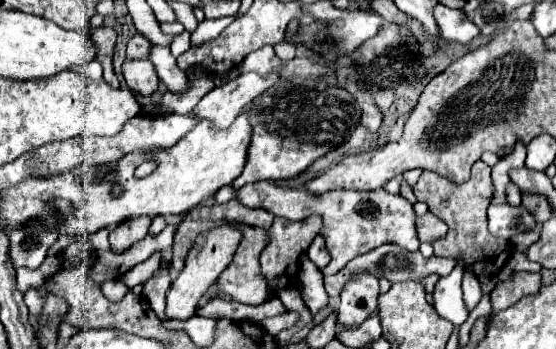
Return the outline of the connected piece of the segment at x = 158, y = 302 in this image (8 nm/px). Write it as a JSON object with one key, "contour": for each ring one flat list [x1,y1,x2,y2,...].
{"contour":[[166,265,160,267,158,271,154,271,154,275,142,283,144,285,144,297,150,301,154,313,160,319,166,319,164,301,166,301,166,291,168,291,170,283,172,283,172,279,168,275,168,267]]}

